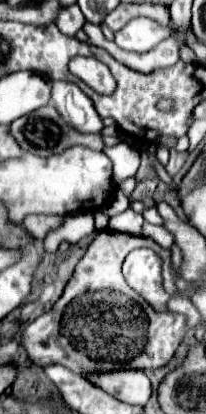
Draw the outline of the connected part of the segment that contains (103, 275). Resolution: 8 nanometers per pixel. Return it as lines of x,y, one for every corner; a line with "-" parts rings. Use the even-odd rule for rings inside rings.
113,230
99,232
83,258
77,262
63,296
49,312
31,322
23,334
23,346
35,364
63,364
85,376
91,374
91,370
109,372
127,368
161,368
173,358
187,330
185,316
175,312
157,314
137,292
127,286
121,274
121,264
135,248
157,250
157,256
163,261
163,288
169,294
177,292
171,274
171,256
155,240

